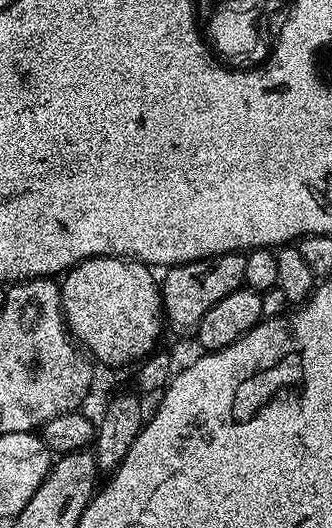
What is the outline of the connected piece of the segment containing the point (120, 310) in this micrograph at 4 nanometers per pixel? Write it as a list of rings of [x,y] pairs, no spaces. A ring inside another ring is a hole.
[[[126,257],[87,259],[62,276],[59,296],[68,332],[96,360],[119,367],[130,359],[146,359],[160,346],[159,334],[165,331],[163,293],[148,264]]]

